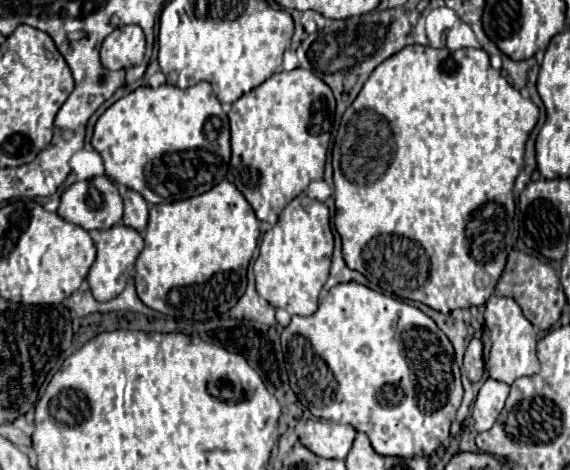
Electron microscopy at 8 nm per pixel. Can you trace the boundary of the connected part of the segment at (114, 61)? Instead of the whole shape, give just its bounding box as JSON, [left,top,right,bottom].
[100,25,144,69]

